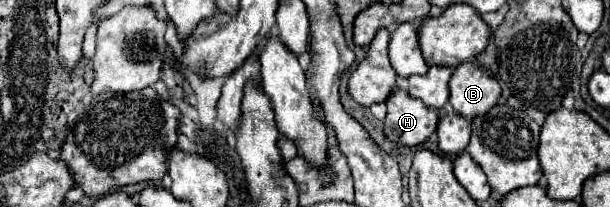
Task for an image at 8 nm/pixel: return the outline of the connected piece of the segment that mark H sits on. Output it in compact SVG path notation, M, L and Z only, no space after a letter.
M395 89L387 99L385 135L397 145L415 147L425 143L437 131L437 123L439 111L411 99L403 89Z

